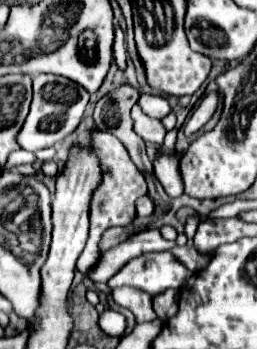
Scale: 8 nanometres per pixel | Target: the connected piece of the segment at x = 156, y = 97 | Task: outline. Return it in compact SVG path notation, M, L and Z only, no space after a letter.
M156 92L154 94L142 94L138 104L140 104L140 108L142 108L142 112L146 116L152 116L156 120L162 120L162 118L166 118L170 114L168 100L162 94L156 94Z

